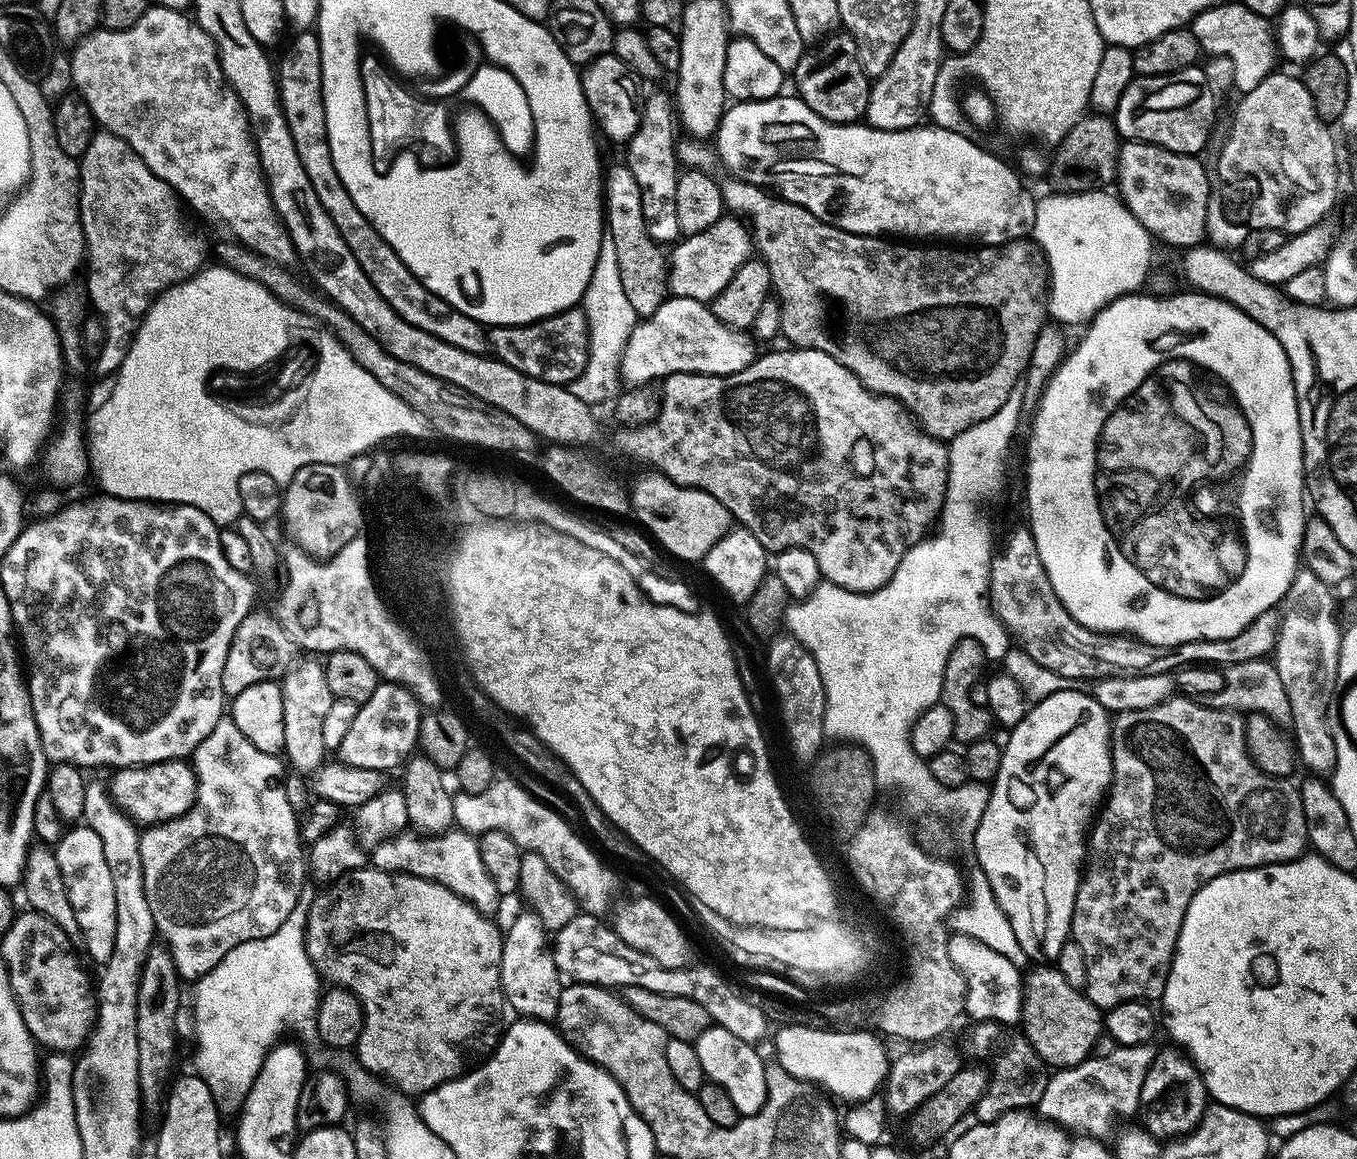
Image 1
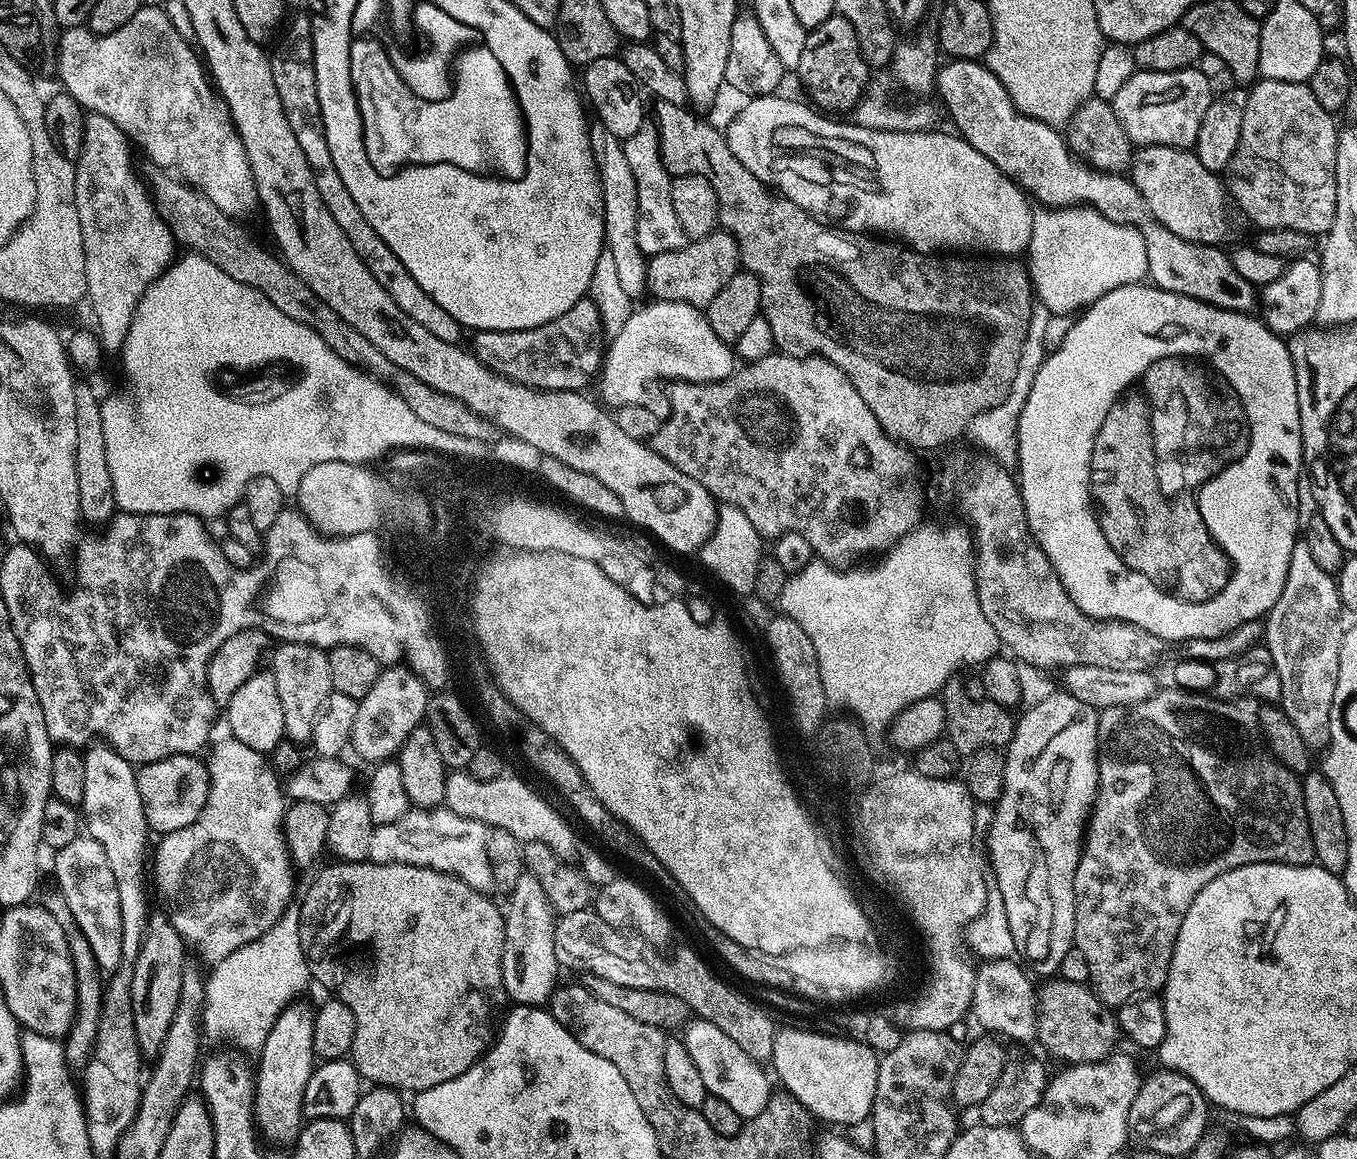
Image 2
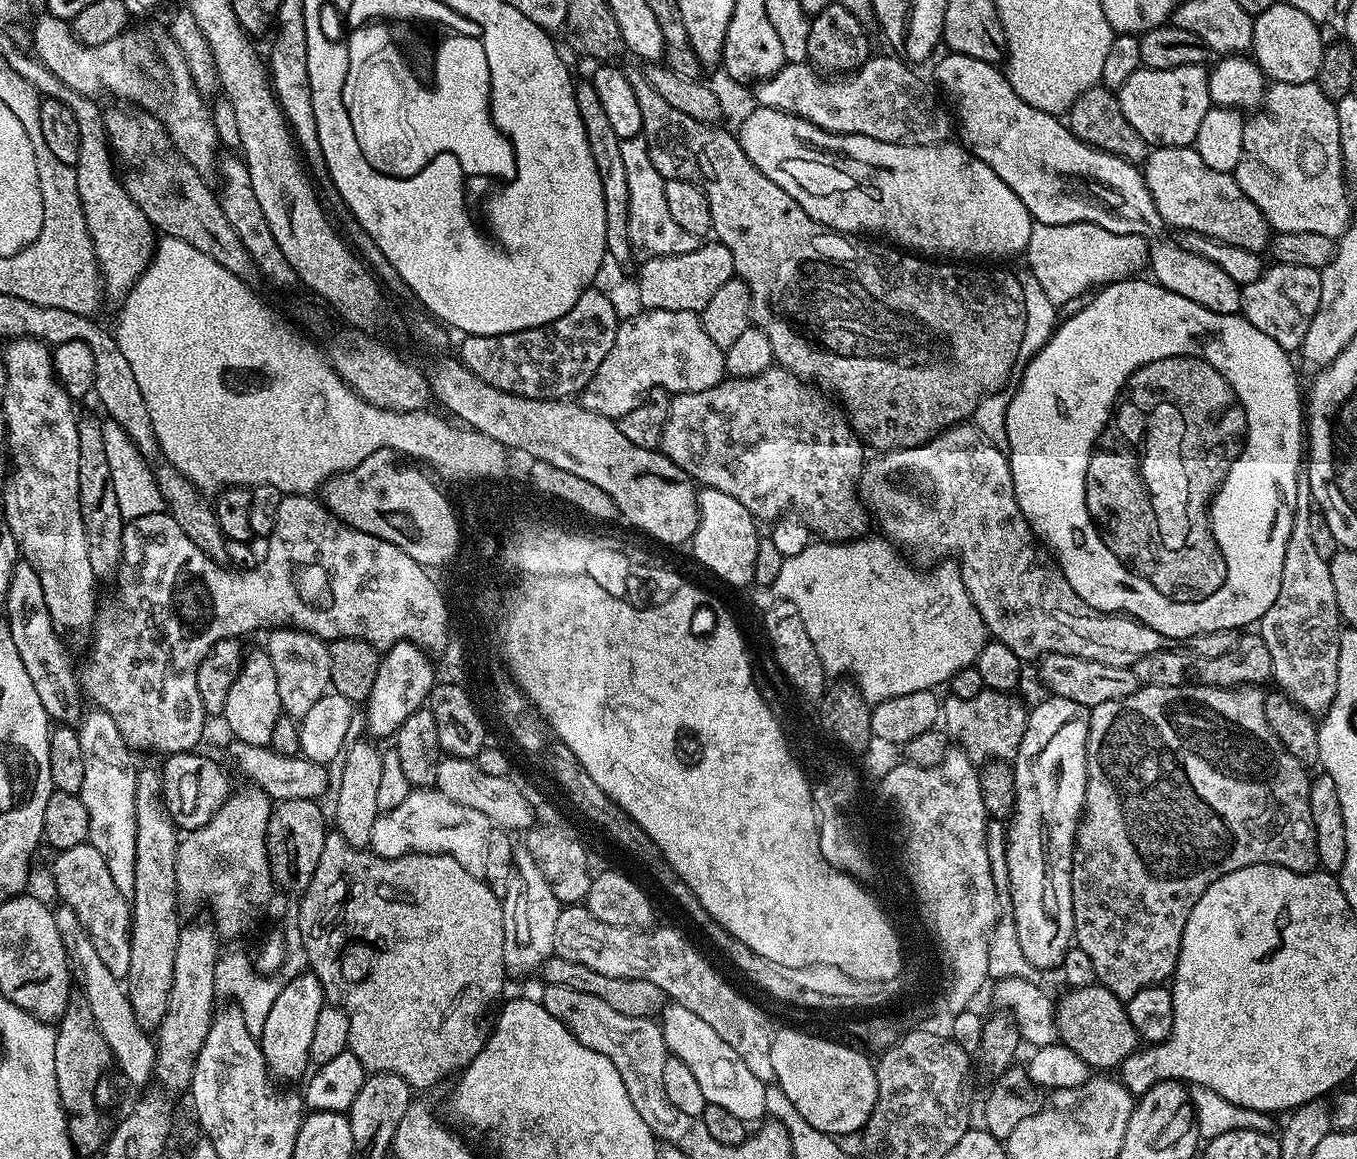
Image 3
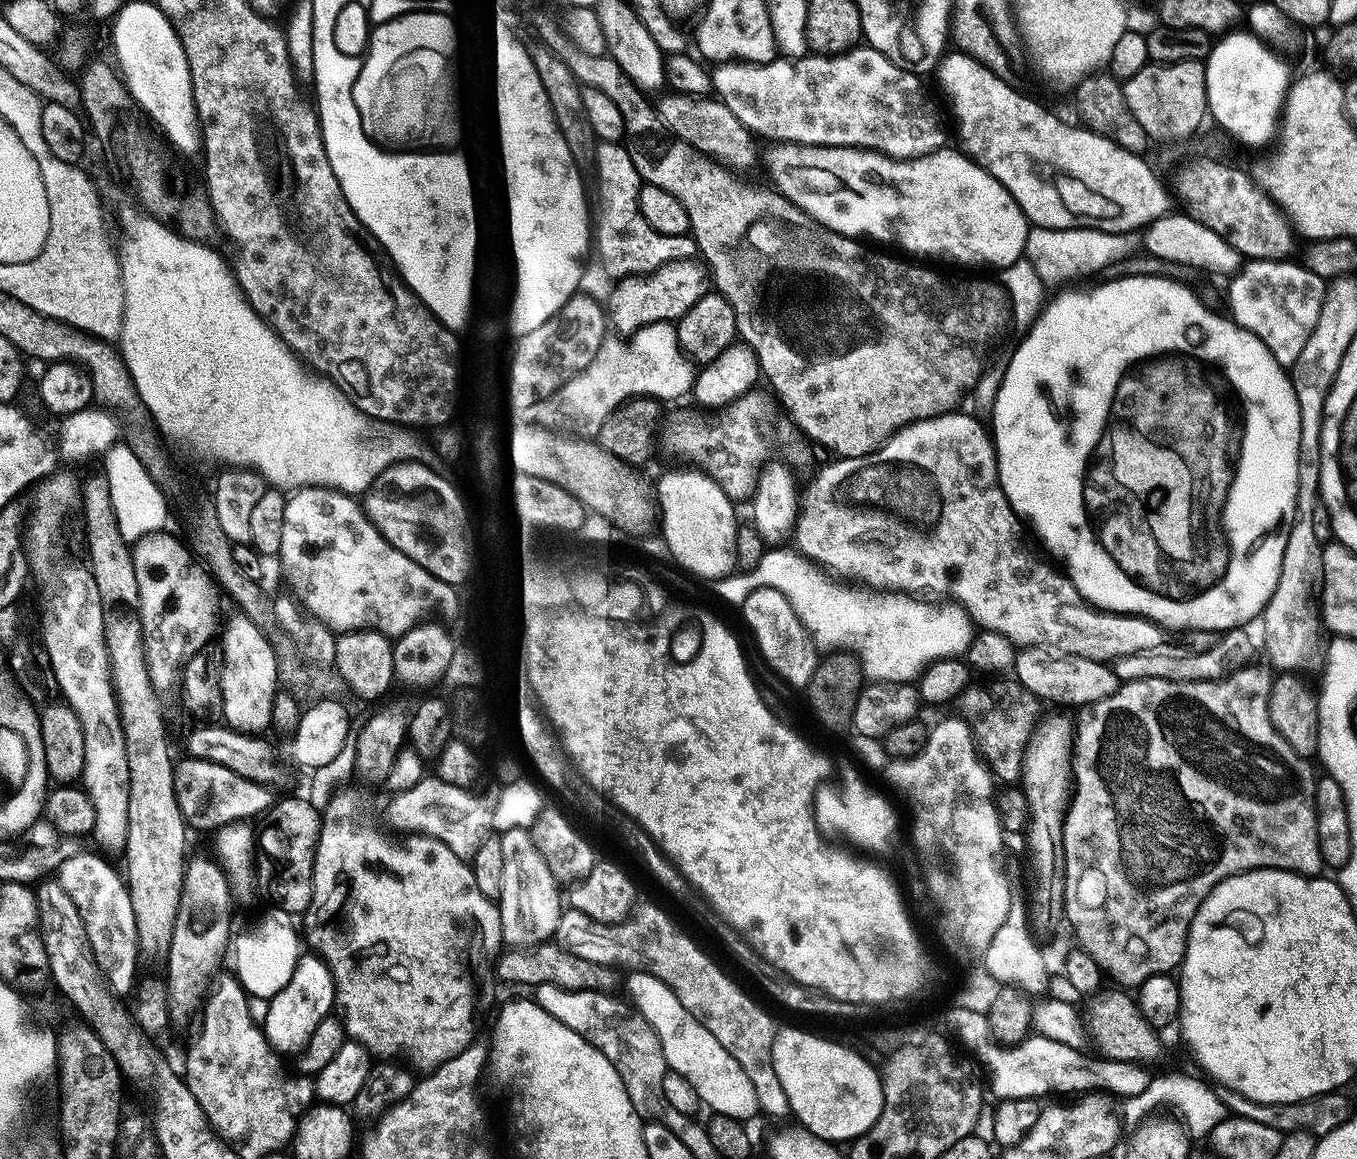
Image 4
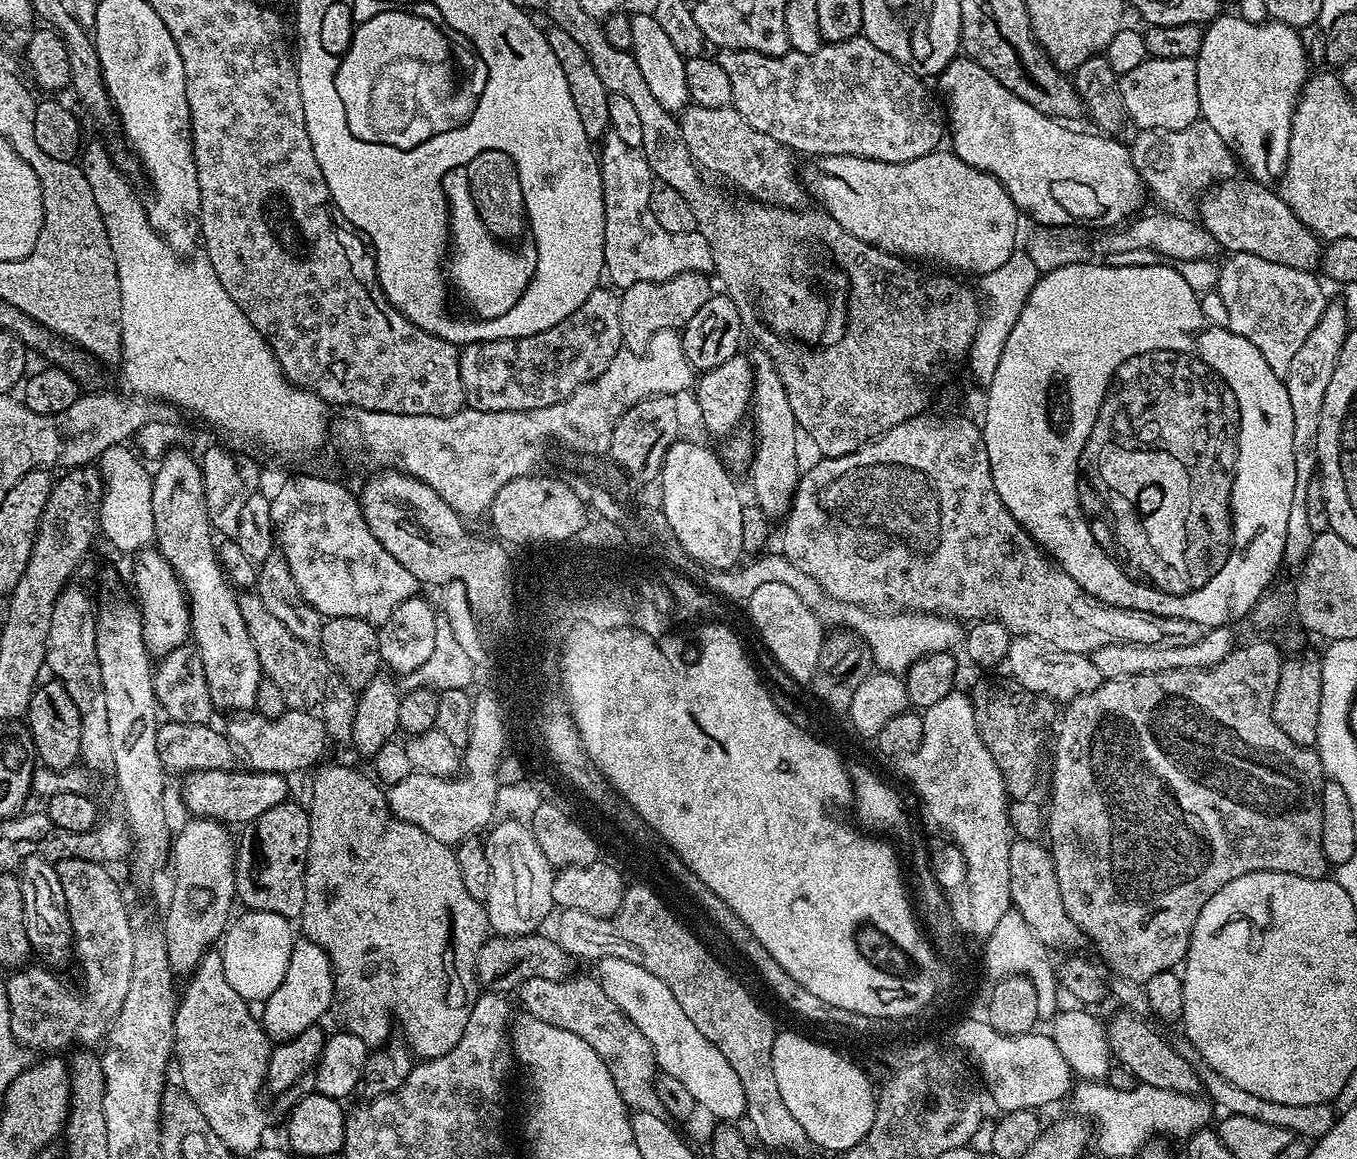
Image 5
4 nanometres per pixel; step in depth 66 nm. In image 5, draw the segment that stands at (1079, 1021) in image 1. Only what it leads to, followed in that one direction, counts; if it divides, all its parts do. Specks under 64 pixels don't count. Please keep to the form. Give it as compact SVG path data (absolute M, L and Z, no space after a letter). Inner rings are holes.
M1120 1010L1112 1021L1107 1021L1108 1044L1112 1047L1115 1063L1134 1076L1136 1072L1137 1078L1149 1089L1169 1088L1176 1092L1195 1093L1201 1085L1195 1076L1193 1061L1175 1052L1143 1019L1143 1015L1134 1011Z

